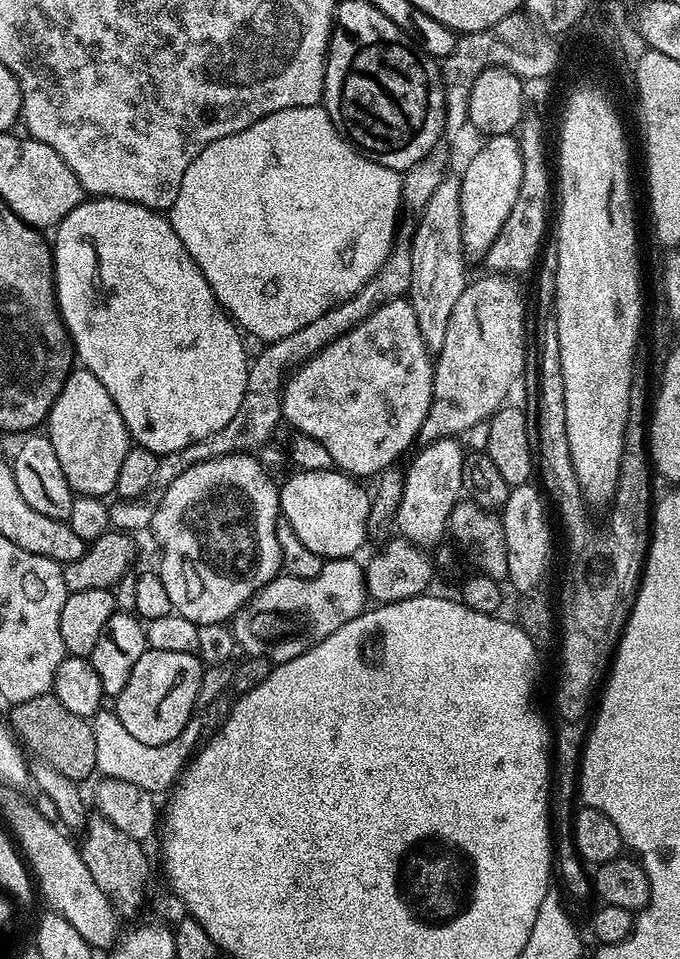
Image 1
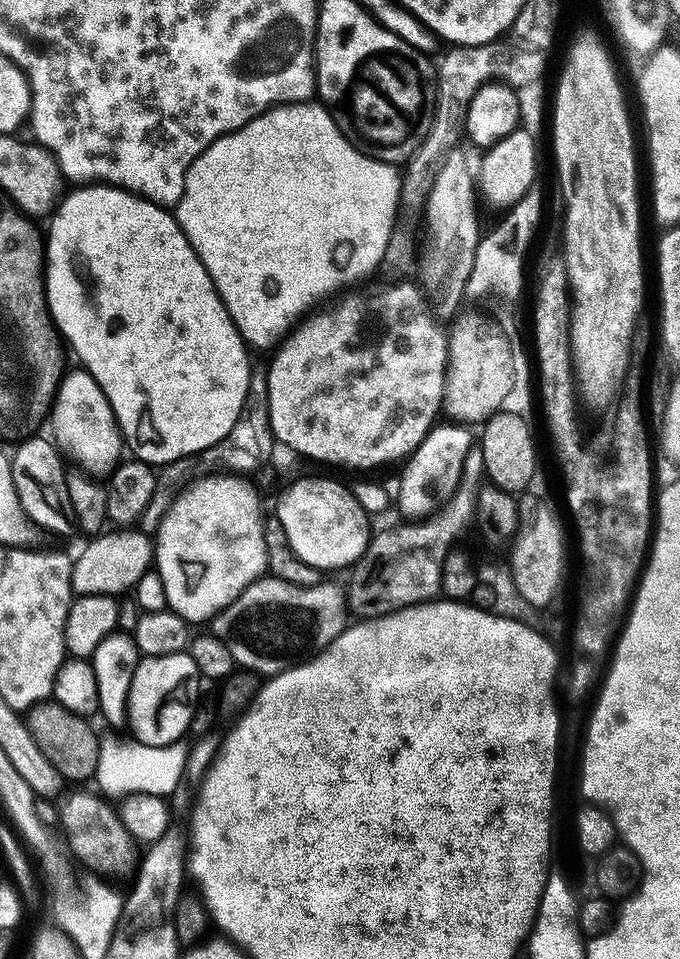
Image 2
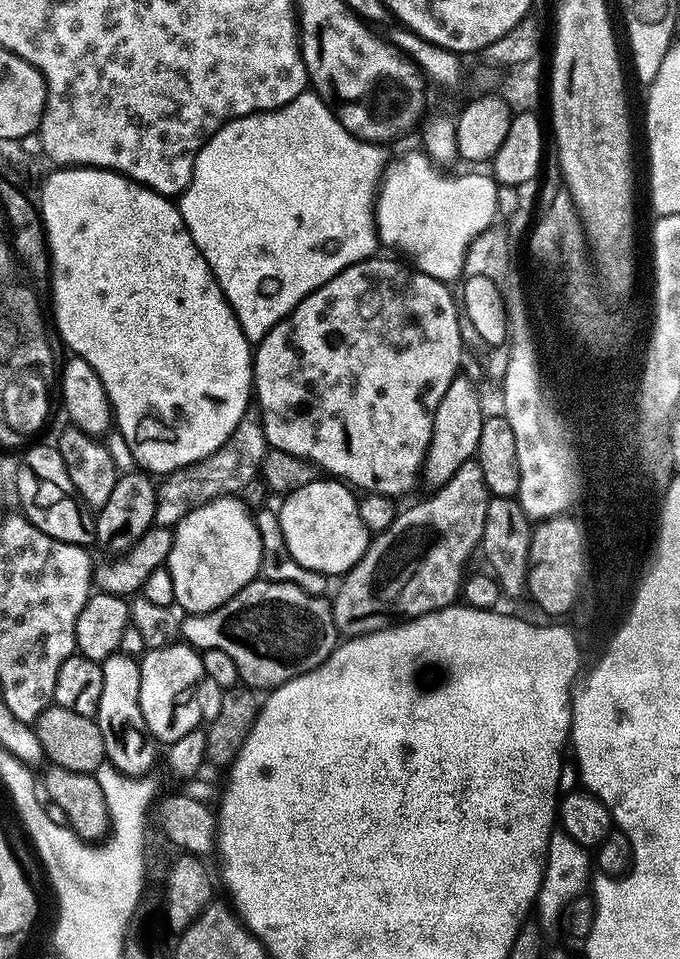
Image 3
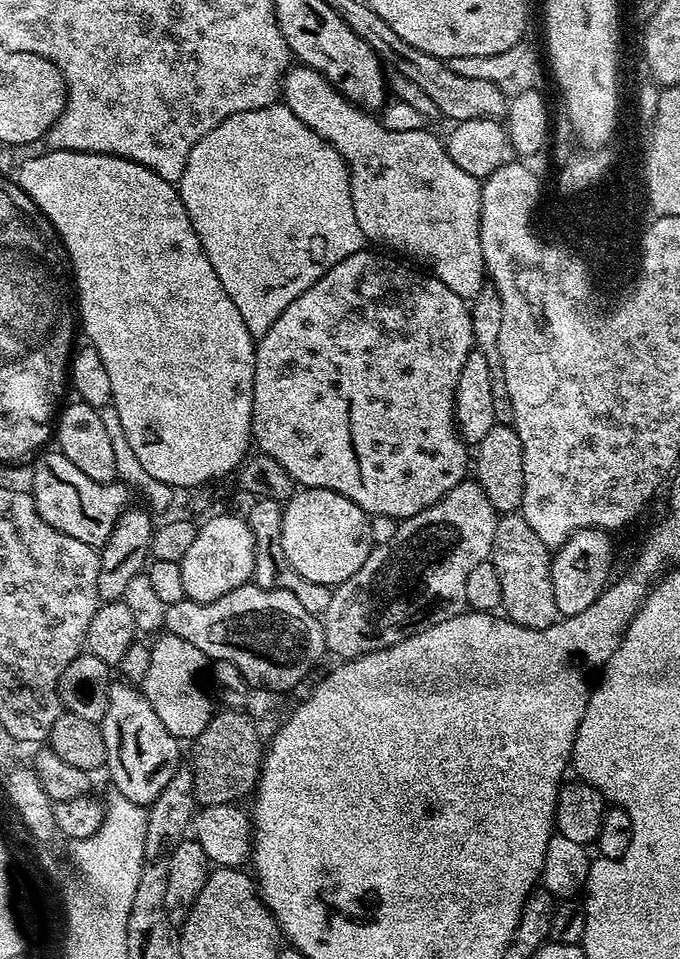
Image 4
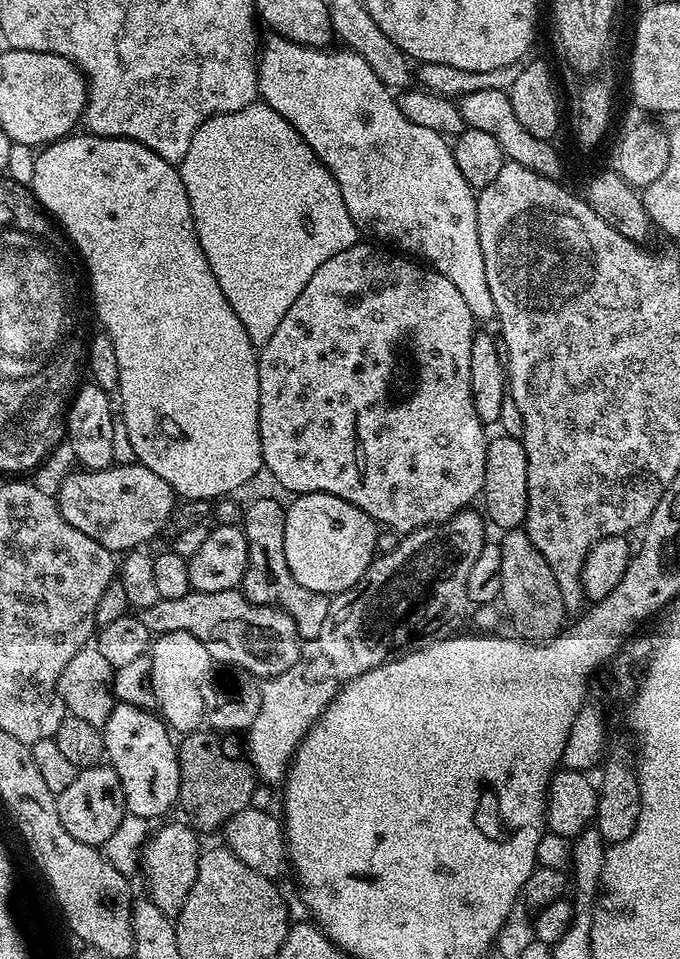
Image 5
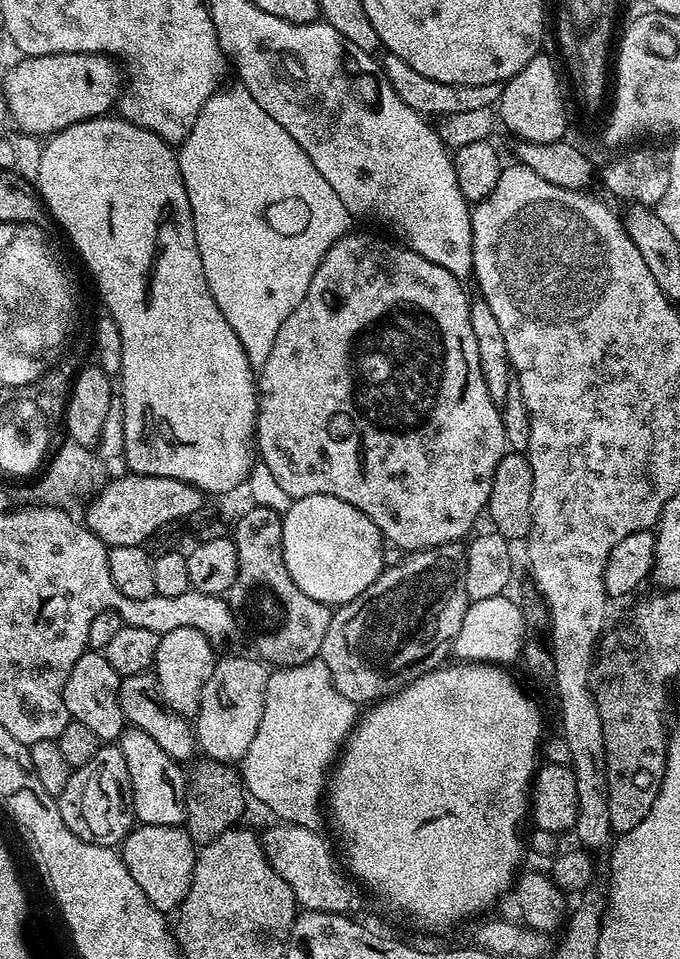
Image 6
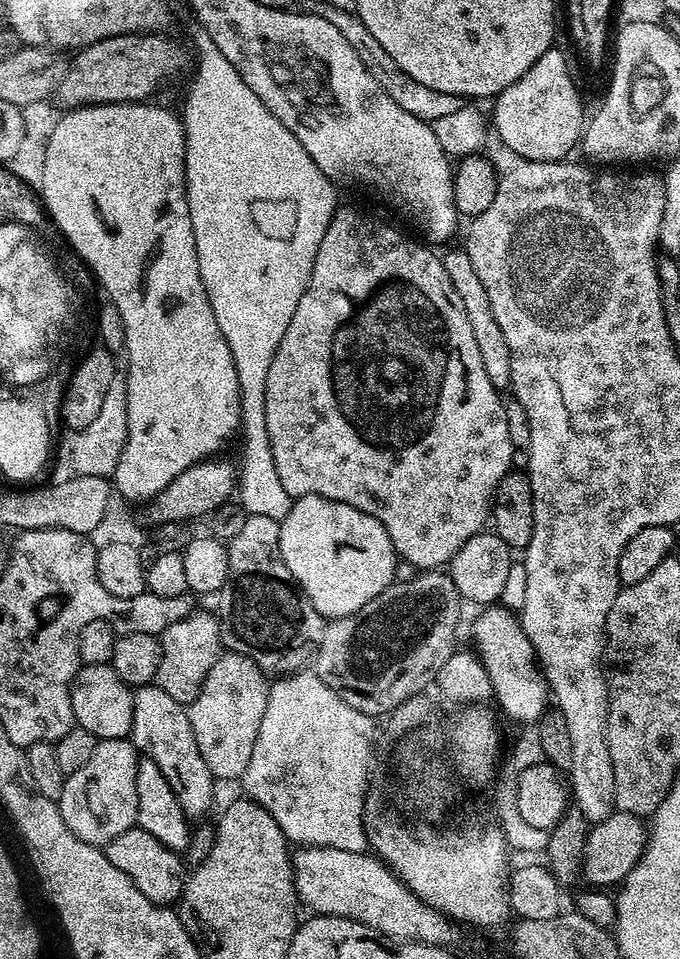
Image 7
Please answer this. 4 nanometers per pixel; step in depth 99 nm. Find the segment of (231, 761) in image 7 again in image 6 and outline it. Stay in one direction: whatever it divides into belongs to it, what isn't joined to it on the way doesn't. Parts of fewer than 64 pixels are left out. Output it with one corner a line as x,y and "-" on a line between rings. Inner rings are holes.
221,655
210,678
206,678
206,686
202,686
194,731
199,751
209,760
230,765
240,762
262,722
264,695
270,672
259,659
249,656

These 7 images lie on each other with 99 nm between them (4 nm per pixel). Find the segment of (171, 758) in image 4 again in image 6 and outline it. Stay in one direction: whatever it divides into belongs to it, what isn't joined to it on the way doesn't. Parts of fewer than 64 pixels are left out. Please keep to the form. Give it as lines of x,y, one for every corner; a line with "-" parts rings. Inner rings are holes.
125,727
123,734
120,735
118,747
122,752
123,758
126,758
126,767
129,770
129,782
132,788
132,814
140,824
149,824
150,826
180,826
185,823
184,814
184,793
186,791
186,772
177,761
170,758
170,754
166,754
166,750
162,750
162,746
158,746
158,742
154,742
154,738
150,738
150,734
146,734
146,730
138,730
137,728

